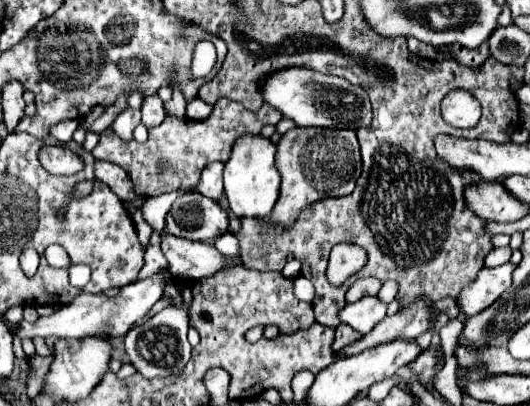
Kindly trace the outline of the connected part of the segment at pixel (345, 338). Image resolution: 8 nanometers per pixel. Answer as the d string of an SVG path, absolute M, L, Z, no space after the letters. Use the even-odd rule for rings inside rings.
M341 323L341 325L335 329L335 345L331 345L335 357L339 355L339 349L345 349L347 345L359 341L359 337L363 337L363 335L361 335L361 333L355 333L355 329L351 329L349 325L343 325L343 323Z

